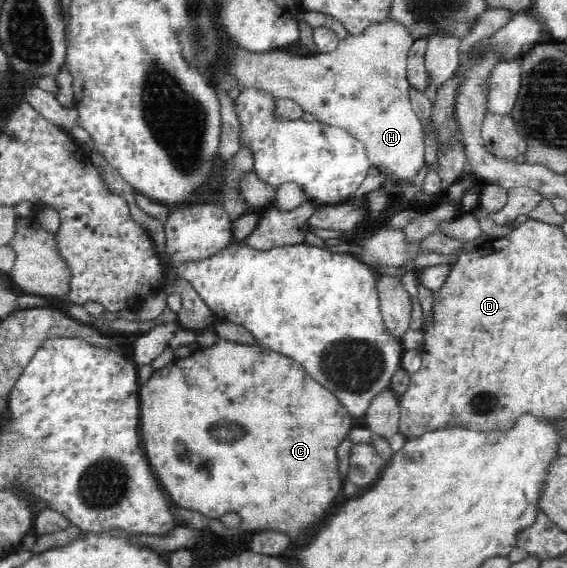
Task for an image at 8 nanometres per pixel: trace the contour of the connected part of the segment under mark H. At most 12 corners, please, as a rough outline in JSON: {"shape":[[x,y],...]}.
{"shape":[[388,19],[296,56],[234,47],[228,73],[365,145],[398,178],[425,163]]}

